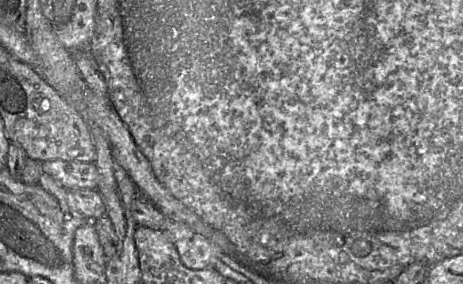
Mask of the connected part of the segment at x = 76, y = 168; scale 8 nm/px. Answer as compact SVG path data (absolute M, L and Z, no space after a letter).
M50 160L40 164L42 172L52 176L67 190L73 188L95 190L97 188L98 172L93 162Z

